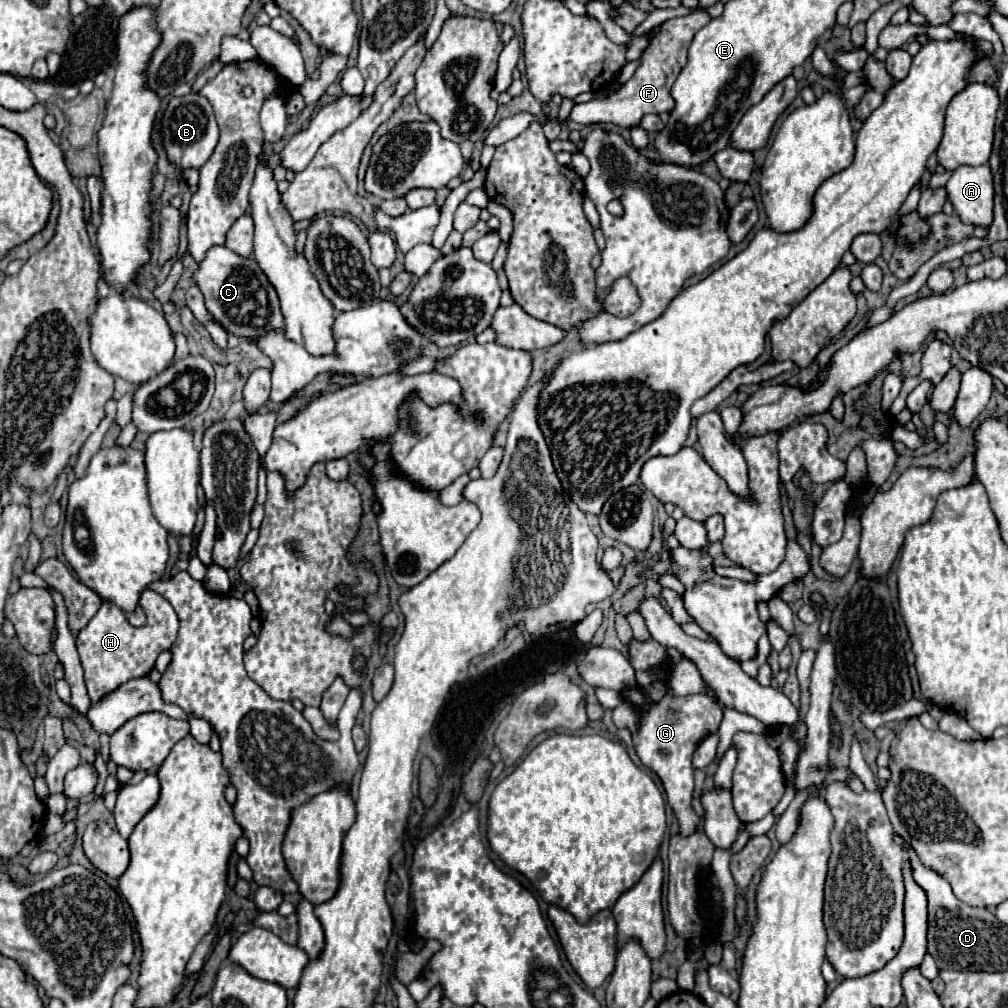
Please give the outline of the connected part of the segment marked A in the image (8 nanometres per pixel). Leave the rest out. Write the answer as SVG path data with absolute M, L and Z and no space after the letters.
M987 164L959 166L953 170L945 188L961 222L985 228L991 226L995 191Z

